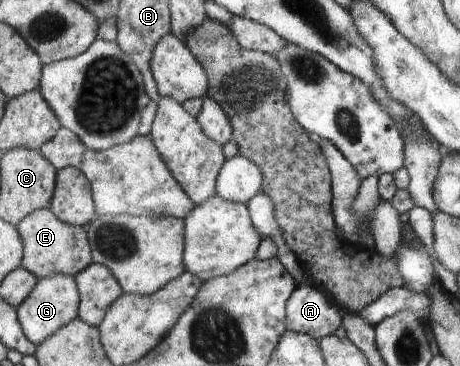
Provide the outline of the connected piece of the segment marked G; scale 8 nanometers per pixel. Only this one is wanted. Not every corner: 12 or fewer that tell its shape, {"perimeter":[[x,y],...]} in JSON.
{"perimeter":[[75,278],[39,279],[17,308],[39,346],[79,317]]}

